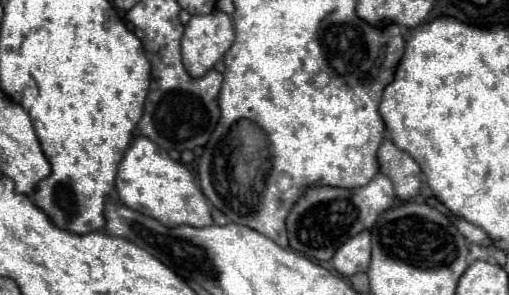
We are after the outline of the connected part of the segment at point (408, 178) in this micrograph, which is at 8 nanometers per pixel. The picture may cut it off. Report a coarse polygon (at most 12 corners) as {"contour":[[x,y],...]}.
{"contour":[[390,139],[378,149],[380,171],[402,201],[418,195],[422,169]]}

